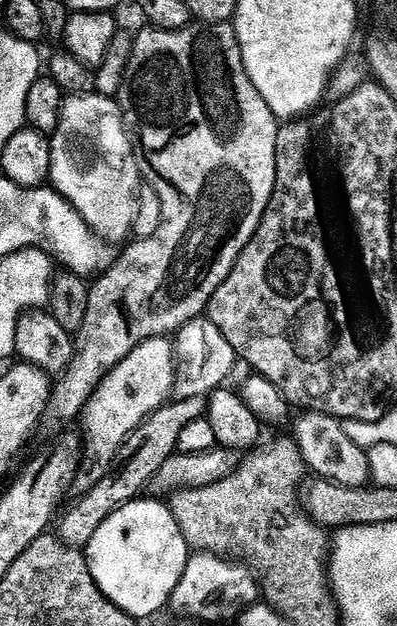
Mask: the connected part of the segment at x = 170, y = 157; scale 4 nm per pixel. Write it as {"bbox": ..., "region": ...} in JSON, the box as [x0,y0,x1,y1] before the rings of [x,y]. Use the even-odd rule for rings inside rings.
{"bbox":[47,21,280,421],"region":[[[213,21],[210,23],[192,23],[183,29],[166,29],[162,27],[147,27],[135,37],[135,42],[130,42],[130,57],[127,66],[124,67],[123,81],[117,94],[119,110],[123,116],[123,122],[131,139],[139,159],[139,172],[142,180],[151,184],[153,192],[159,196],[159,213],[163,218],[155,229],[152,237],[144,241],[132,240],[126,246],[127,250],[98,274],[99,282],[90,286],[89,311],[85,315],[85,327],[81,334],[81,344],[78,346],[73,366],[66,372],[59,382],[59,389],[55,389],[51,395],[51,401],[47,405],[47,413],[55,421],[71,421],[75,416],[82,414],[95,393],[103,378],[115,368],[121,359],[125,359],[137,348],[141,342],[148,341],[151,337],[164,337],[175,335],[183,326],[190,323],[194,317],[204,316],[211,304],[211,296],[221,287],[223,280],[233,271],[241,251],[253,239],[258,231],[258,225],[262,221],[263,213],[271,203],[274,195],[275,183],[275,148],[277,147],[277,135],[279,134],[280,120],[273,115],[269,103],[261,99],[257,87],[253,87],[251,76],[245,71],[245,63],[241,55],[239,40],[235,34],[234,24],[225,21]]]}

